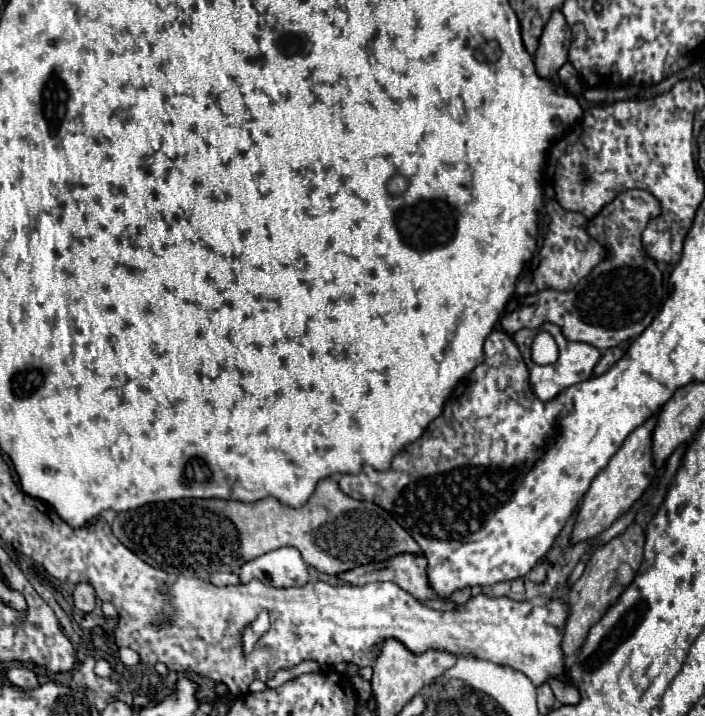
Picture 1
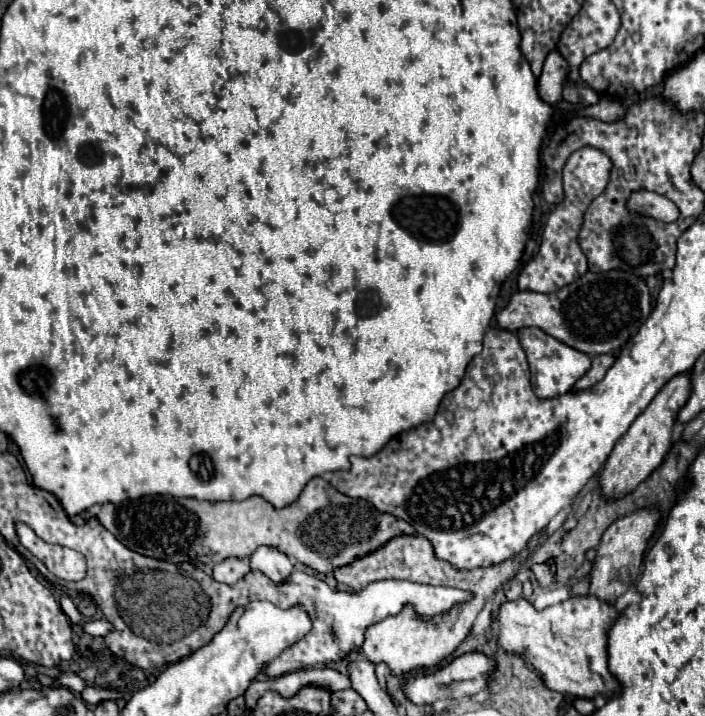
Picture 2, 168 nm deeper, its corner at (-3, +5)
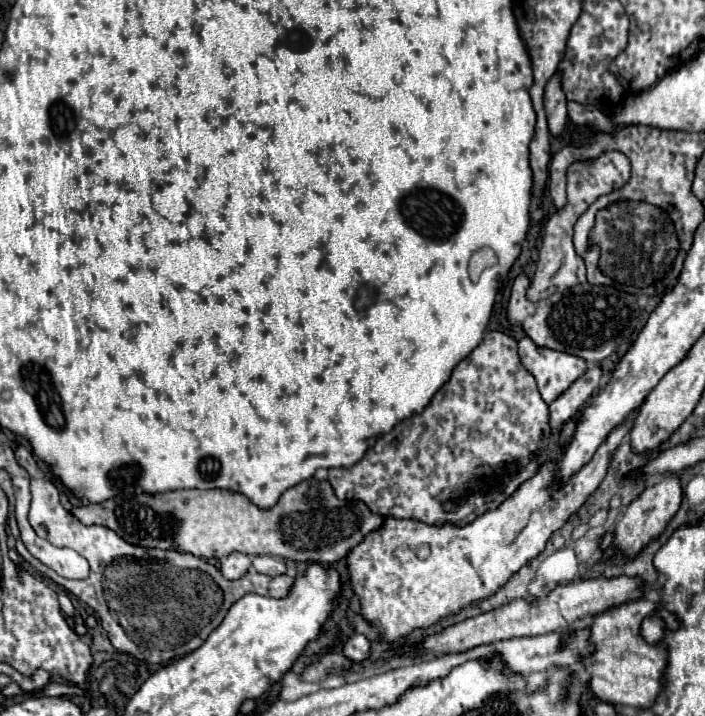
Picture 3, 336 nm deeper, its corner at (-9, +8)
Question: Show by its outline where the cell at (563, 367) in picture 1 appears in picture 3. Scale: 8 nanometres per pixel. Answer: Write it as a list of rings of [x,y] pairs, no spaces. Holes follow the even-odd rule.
[[[528,336],[518,342],[518,354],[528,372],[536,378],[538,390],[548,404],[564,394],[570,384],[586,372],[586,362],[582,358],[534,346]]]

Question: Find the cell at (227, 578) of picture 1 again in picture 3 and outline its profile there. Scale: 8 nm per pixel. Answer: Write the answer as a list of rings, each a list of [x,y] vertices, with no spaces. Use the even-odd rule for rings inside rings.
[[[232,552],[226,558],[220,560],[220,572],[228,578],[228,580],[238,580],[242,578],[252,566],[252,558],[240,552]]]

